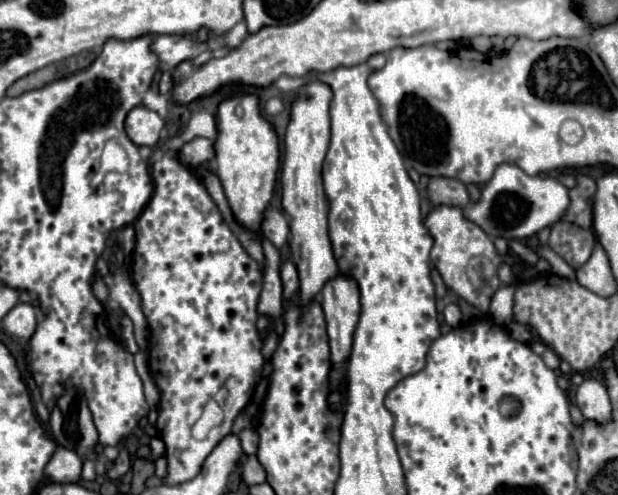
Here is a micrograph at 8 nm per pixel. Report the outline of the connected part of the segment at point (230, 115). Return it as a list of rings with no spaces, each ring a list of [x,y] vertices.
[[[234,93],[218,105],[214,151],[216,175],[222,181],[234,217],[244,227],[256,231],[256,223],[260,223],[260,211],[264,211],[272,199],[280,167],[278,135],[274,127],[262,117],[260,99],[256,95]]]

